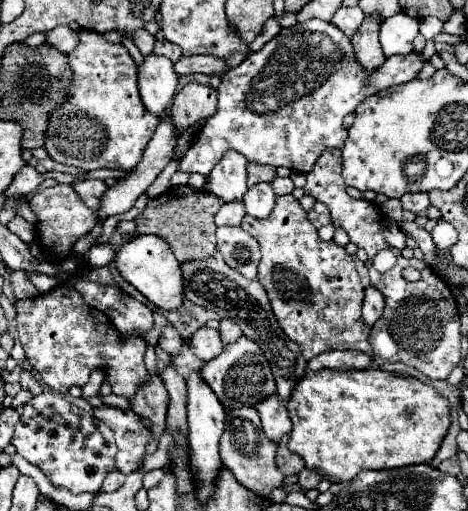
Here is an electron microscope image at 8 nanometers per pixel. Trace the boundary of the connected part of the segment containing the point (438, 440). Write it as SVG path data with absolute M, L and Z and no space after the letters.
M381 369L307 371L287 409L293 421L289 451L301 455L307 469L331 481L351 481L365 469L431 463L451 425L443 393L411 375Z

